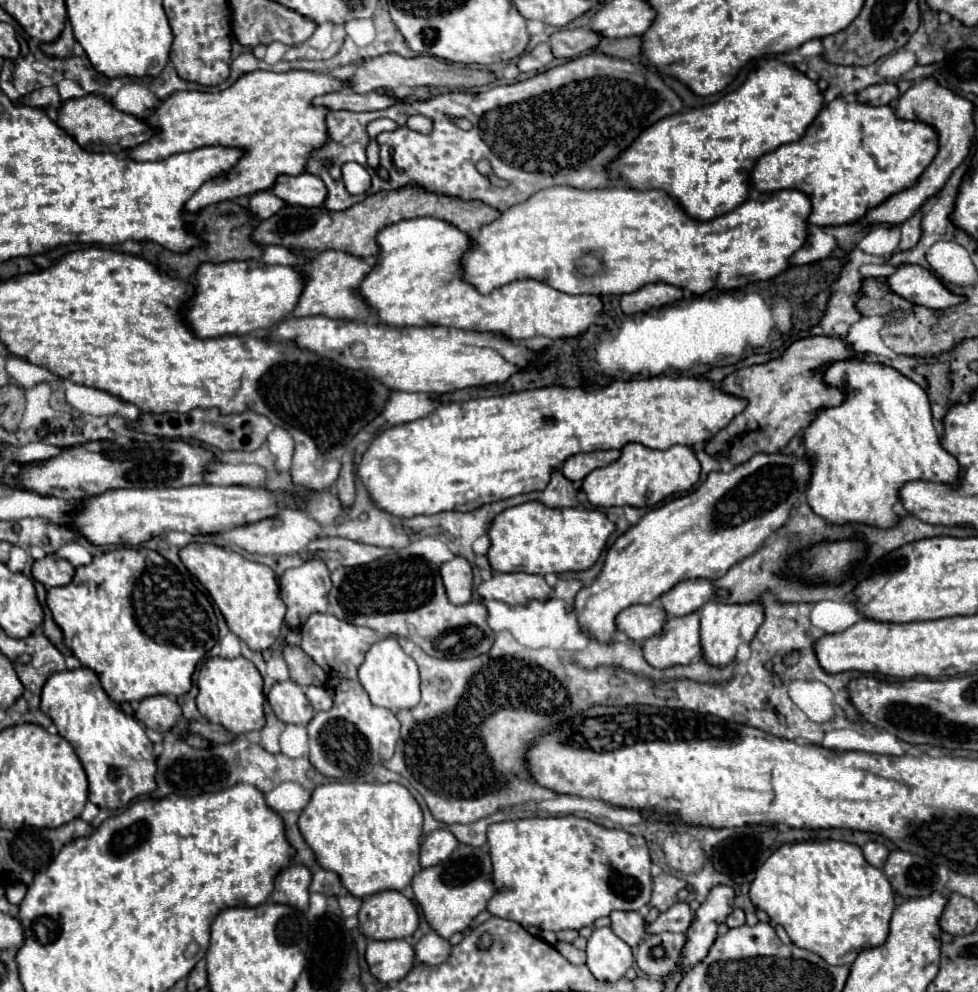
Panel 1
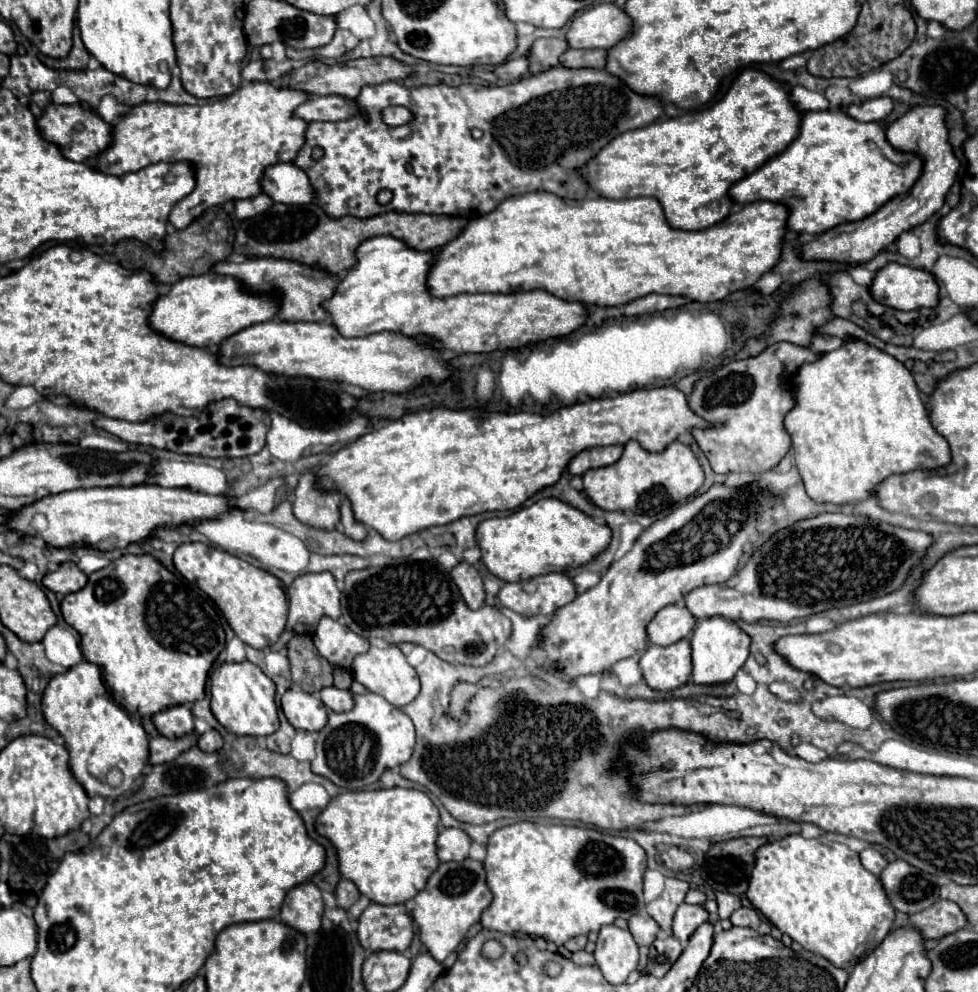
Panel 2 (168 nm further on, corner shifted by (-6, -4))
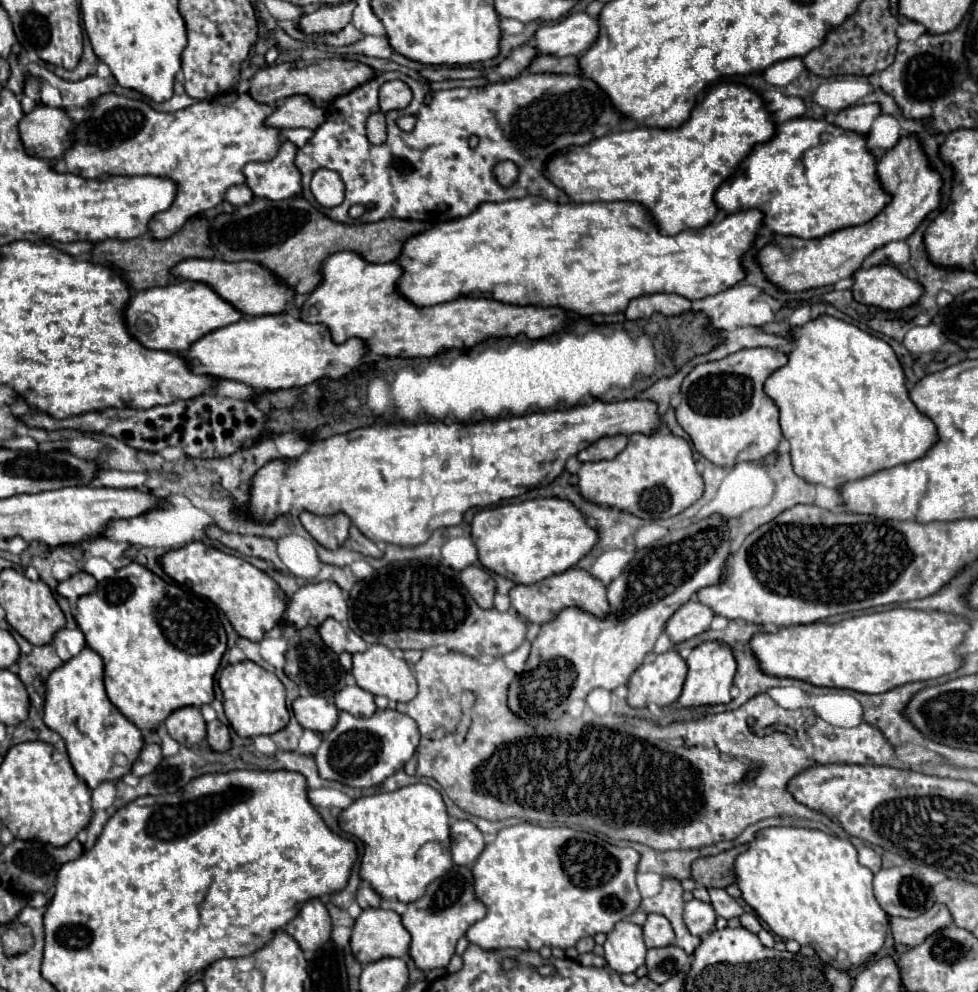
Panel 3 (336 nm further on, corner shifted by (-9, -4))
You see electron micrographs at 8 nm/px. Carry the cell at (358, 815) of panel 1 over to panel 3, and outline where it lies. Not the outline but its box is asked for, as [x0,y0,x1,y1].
[338,782,452,902]

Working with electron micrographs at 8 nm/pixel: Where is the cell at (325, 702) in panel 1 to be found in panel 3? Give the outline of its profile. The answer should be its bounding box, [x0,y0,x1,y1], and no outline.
[334,684,376,716]

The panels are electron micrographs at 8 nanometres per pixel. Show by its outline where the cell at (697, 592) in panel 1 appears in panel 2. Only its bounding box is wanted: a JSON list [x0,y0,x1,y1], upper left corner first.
[685,512,933,624]

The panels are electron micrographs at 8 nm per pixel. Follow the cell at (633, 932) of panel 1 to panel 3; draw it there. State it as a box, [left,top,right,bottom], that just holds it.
[642,914,674,948]

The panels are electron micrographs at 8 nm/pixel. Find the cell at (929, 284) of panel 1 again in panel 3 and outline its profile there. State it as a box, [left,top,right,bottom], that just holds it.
[854,264,924,310]

